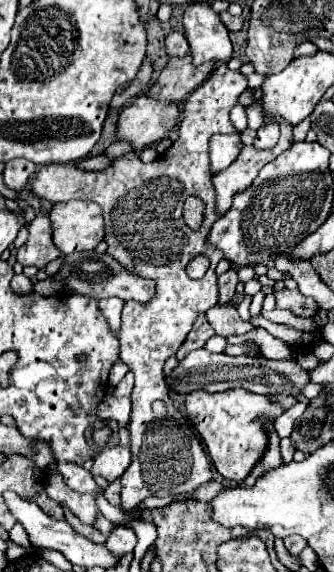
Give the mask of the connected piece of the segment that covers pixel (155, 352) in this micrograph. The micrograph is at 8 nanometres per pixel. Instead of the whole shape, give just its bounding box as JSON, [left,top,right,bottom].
[31,64,247,510]

